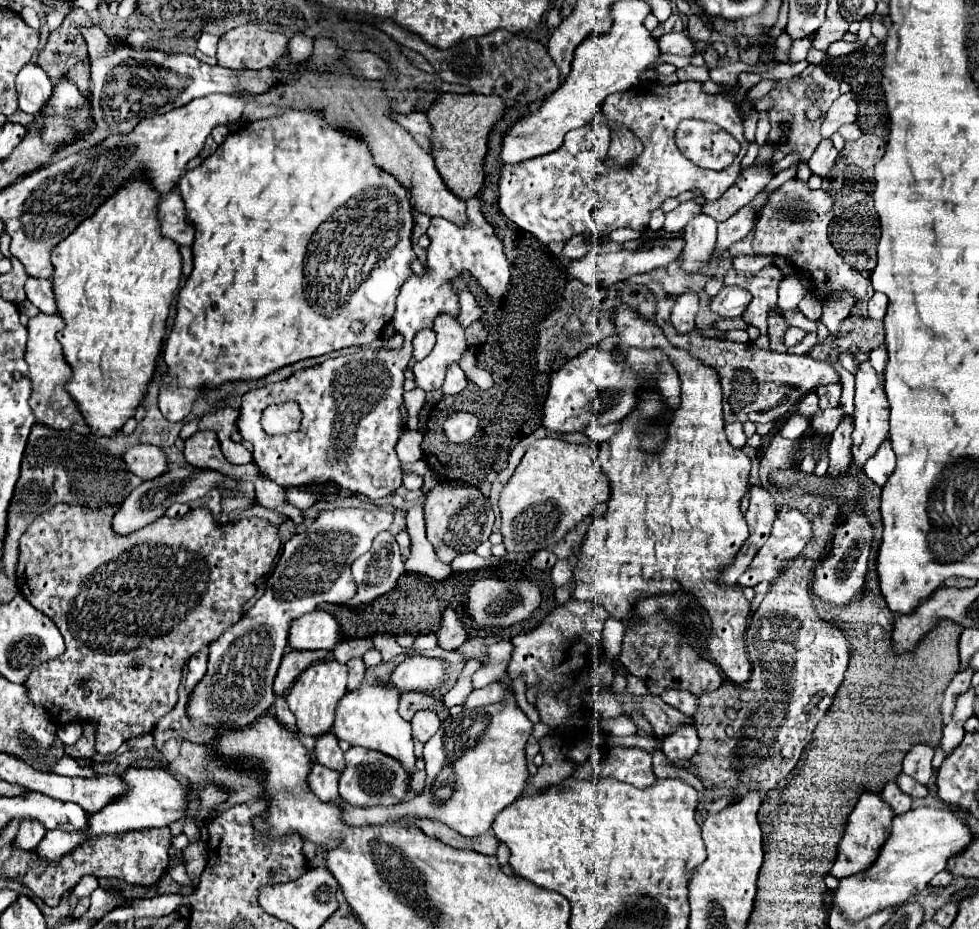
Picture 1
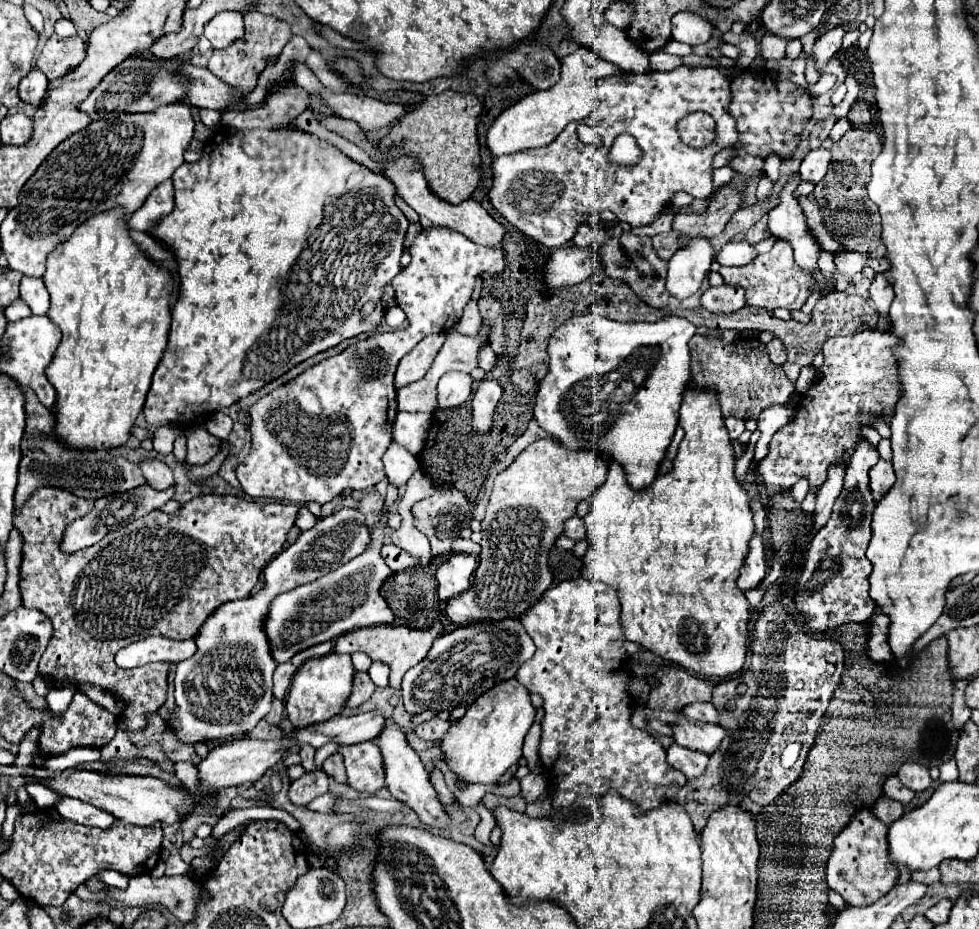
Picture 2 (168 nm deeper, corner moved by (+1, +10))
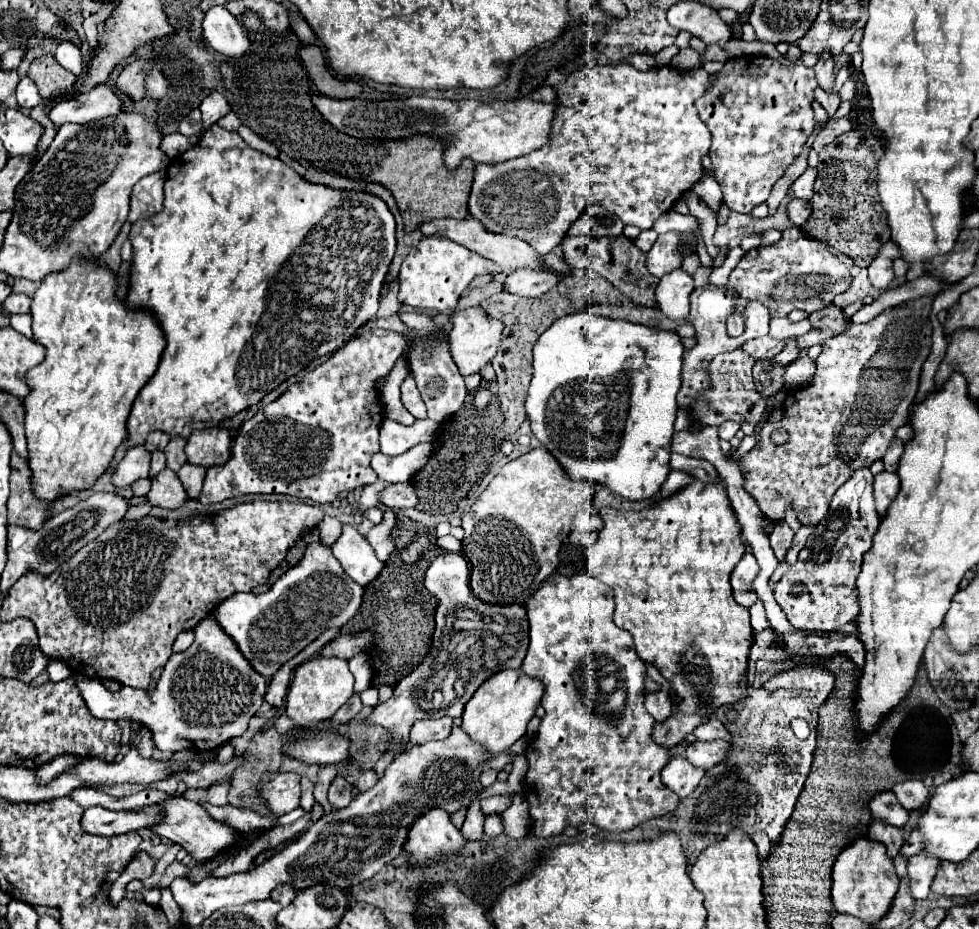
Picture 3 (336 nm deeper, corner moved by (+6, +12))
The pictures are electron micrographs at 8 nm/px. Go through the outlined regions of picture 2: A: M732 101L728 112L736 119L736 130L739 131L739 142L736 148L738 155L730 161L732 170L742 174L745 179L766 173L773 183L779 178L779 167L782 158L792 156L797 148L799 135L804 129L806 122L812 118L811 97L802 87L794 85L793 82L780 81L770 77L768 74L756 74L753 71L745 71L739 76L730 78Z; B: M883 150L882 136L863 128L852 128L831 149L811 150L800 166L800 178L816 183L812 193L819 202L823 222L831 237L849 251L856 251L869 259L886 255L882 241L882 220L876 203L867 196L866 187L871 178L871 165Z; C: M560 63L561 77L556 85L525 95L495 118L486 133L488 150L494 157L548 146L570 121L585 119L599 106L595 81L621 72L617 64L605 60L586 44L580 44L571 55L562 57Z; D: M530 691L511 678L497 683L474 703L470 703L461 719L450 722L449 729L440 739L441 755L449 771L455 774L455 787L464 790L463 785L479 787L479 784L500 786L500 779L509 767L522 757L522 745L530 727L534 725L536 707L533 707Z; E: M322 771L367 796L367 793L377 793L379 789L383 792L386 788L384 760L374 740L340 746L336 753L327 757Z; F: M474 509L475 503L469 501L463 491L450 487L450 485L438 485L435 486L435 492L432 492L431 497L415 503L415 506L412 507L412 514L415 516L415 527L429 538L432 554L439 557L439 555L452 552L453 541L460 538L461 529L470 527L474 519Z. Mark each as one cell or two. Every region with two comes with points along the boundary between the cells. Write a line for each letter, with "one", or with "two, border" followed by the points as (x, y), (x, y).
A: two, border (781, 159), (774, 152), (770, 153), (762, 161), (764, 172)
B: two, border (830, 150), (831, 160), (826, 173), (816, 183)
C: one
D: one
E: two, border (338, 751), (343, 759), (346, 782)
F: one

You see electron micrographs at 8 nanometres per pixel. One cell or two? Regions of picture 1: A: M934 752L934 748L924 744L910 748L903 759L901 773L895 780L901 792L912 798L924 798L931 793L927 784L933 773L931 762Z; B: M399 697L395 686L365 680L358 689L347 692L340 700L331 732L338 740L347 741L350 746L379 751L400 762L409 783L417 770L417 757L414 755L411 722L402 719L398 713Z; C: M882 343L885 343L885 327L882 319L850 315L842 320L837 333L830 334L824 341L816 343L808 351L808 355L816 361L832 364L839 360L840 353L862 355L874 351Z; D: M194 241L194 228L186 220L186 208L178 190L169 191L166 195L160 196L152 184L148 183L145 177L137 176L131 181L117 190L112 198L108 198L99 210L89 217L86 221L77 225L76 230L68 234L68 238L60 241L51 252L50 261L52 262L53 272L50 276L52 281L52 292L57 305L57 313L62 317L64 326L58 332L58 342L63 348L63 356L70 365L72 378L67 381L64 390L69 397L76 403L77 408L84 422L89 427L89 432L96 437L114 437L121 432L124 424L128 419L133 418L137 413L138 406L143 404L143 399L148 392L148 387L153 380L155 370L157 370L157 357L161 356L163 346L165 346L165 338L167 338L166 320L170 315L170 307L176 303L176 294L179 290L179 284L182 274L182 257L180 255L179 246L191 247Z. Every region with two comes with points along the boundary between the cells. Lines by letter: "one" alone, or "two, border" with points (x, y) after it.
A: two, border (901, 773), (908, 774), (918, 783), (926, 786)
B: one
C: one
D: two, border (161, 196), (156, 206), (159, 232), (179, 245)

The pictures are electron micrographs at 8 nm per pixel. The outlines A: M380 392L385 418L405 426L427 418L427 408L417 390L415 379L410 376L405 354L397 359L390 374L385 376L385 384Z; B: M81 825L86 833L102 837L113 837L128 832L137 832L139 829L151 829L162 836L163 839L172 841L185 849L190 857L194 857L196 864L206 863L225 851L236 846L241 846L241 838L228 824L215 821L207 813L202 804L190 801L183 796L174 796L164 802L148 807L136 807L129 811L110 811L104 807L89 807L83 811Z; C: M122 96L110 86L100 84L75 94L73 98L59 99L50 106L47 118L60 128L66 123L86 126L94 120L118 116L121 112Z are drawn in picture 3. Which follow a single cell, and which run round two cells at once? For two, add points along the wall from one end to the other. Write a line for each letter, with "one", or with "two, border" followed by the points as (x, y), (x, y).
A: two, border (409, 376), (407, 375), (400, 383), (400, 399), (406, 410), (416, 420)
B: two, border (159, 804), (164, 813), (162, 820), (150, 828)
C: one

